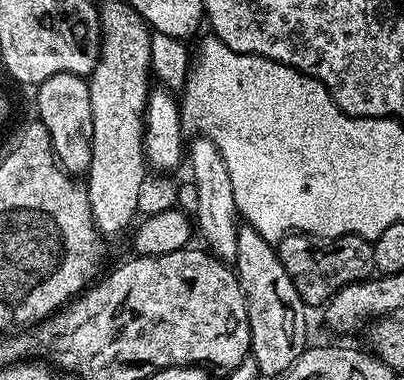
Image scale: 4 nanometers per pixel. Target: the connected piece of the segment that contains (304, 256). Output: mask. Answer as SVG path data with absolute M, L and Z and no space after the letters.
M286 234L275 249L283 268L287 268L287 276L291 276L291 284L295 284L295 292L305 301L306 307L320 307L328 303L337 291L356 282L364 282L375 274L375 252L370 239L360 238L357 234L344 234L338 238L315 238L307 234Z

